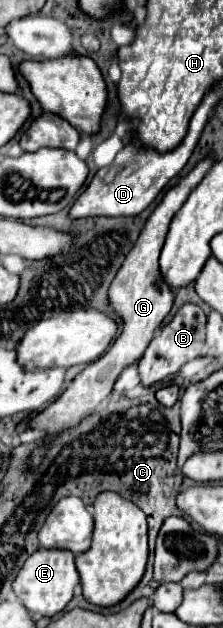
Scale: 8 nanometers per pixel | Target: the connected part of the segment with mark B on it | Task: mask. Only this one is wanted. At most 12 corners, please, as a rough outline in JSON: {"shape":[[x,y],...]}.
{"shape":[[184,304],[140,358],[142,386],[202,356],[206,314]]}

